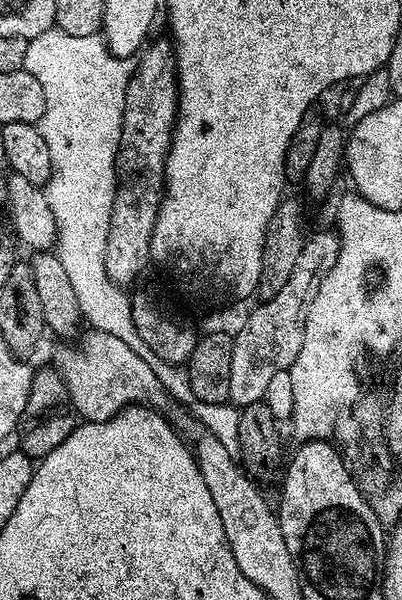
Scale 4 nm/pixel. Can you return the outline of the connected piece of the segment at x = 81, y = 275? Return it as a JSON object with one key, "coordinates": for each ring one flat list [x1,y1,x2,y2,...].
{"coordinates":[[53,28,42,32,42,36,34,36,28,39,26,60,24,61,23,70,30,72,30,76,34,76,34,80,38,80,38,84,42,84,42,92,46,95,46,112,42,112,38,125,42,132,42,140,46,140,46,148,50,148,50,160,52,161,52,179,48,181,47,186,43,187,43,192,46,196,46,204,50,204,50,212,54,212,54,224,56,225,56,244,54,252,58,256,58,260,62,264,66,276,71,281,72,287,74,287,74,296,78,299,81,319,95,330,105,330,110,336,118,336,118,340,122,340,122,344,126,344,134,352,138,352,138,356,142,356,142,360,146,360,146,364,150,364,150,368,154,368,154,376,158,376,158,380,162,384,162,388,168,394,169,399,171,399,173,403,181,402,182,405,188,406,189,412,201,422,199,425,203,427,203,429,209,430,222,444,226,444,228,450,235,451,237,449,238,424,240,422,241,411,231,404,215,406,214,404,206,404,205,402,197,400,194,396,194,392,190,388,187,369,185,369,183,365,162,360,150,350,150,344,146,344,146,340,142,340,142,336,138,332,138,328,132,319,131,297,129,297,127,293,124,295,123,292,120,291,123,289,106,276,106,264,104,263,106,260,106,236,110,236,110,212,114,208,114,192,116,191,116,153,120,150,122,120,124,119,124,105,126,104,126,88,128,87,128,81,132,76,133,69,133,59,119,58,116,55,112,55,100,34,95,34,94,36,70,36,66,32]]}

